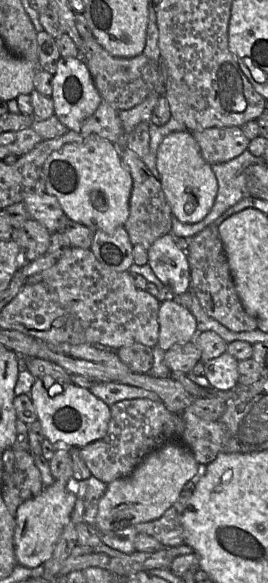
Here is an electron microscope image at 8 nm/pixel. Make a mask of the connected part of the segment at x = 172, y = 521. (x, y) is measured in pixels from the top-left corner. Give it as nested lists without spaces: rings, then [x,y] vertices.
[[[184,489],[177,501],[159,519],[136,524],[137,532],[154,537],[167,548],[185,544],[181,517],[192,492]]]

